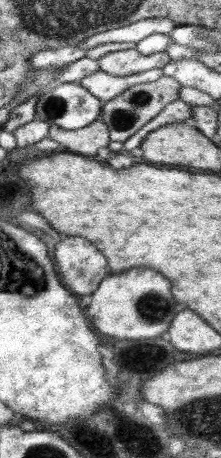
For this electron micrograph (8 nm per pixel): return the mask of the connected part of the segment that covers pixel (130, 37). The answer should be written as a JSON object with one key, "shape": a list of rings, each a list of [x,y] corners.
{"shape":[[[146,18],[120,28],[98,32],[84,40],[80,46],[83,49],[88,49],[110,42],[134,42],[137,45],[138,42],[152,34],[170,34],[176,26],[174,21],[168,18]]]}

